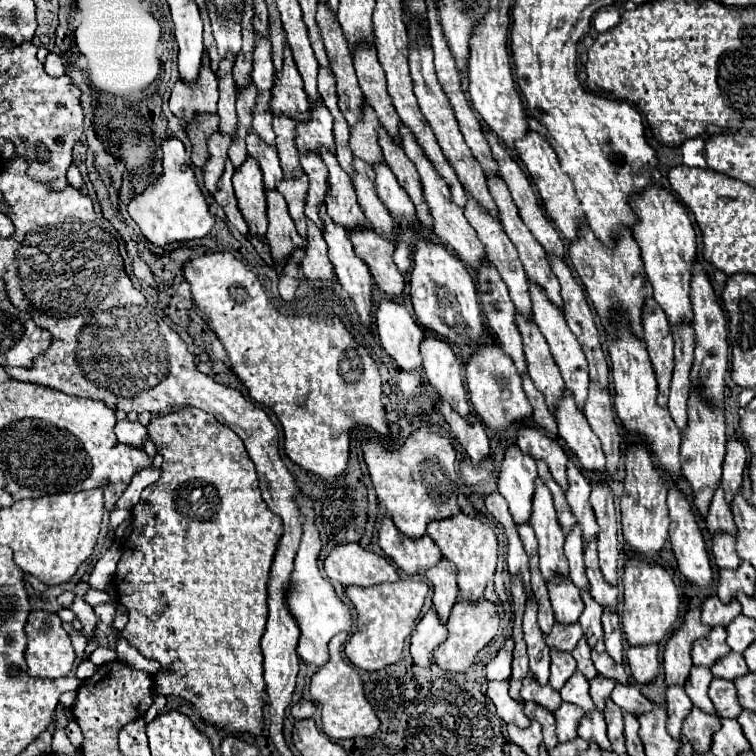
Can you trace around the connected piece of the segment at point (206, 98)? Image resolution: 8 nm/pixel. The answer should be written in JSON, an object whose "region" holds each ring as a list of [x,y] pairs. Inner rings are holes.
{"region":[[[204,51],[198,79],[192,85],[188,85],[182,81],[182,77],[178,77],[178,81],[174,83],[170,95],[170,111],[182,121],[190,121],[196,113],[216,113],[216,101],[218,81],[214,71],[210,69],[210,57]]]}

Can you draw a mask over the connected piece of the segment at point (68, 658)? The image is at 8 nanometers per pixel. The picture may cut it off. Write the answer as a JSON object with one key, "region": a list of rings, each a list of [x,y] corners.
{"region":[[[46,611],[30,613],[24,625],[24,633],[28,637],[26,651],[24,651],[28,663],[28,675],[42,677],[42,679],[56,679],[56,677],[66,677],[72,671],[76,655],[72,649],[72,641],[64,631],[62,621],[58,619],[56,613],[46,613]]]}

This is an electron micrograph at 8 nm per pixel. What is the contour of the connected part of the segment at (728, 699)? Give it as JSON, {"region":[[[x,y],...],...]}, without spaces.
{"region":[[[714,677],[710,683],[710,689],[708,689],[708,697],[712,699],[718,717],[736,719],[738,711],[742,711],[742,707],[738,705],[738,697],[736,697],[736,689],[734,689],[732,681]]]}

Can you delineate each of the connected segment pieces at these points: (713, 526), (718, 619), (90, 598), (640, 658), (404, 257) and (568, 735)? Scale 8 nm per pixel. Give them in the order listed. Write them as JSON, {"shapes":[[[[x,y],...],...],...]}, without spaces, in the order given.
{"shapes":[[[[718,485],[714,497],[712,497],[712,503],[710,503],[710,509],[706,513],[706,527],[710,533],[720,533],[720,531],[726,531],[726,533],[736,533],[736,525],[734,525],[734,519],[732,519],[732,511],[724,499],[724,489],[722,485]]],[[[714,593],[702,603],[702,621],[710,627],[714,625],[722,625],[726,627],[736,615],[740,615],[740,605],[738,605],[738,599],[730,601],[728,605],[724,605]]],[[[92,588],[86,594],[85,601],[92,607],[95,607],[101,603],[113,602],[112,598],[106,592],[97,591]]],[[[638,645],[628,647],[626,659],[632,671],[632,677],[638,683],[648,683],[658,673],[658,645]]],[[[398,243],[396,251],[394,251],[394,263],[400,269],[400,273],[406,273],[410,269],[410,265],[412,265],[412,261],[410,261],[410,249],[404,243]]],[[[562,701],[562,705],[554,711],[556,717],[556,737],[558,741],[570,741],[576,735],[578,729],[578,721],[582,719],[582,709],[578,709],[578,705],[570,705],[566,701]]]]}

